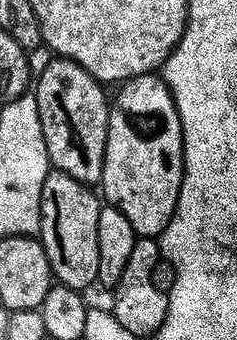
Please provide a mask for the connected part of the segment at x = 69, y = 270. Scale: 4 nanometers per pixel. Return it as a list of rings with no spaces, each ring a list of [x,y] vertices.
[[[51,173],[47,177],[45,194],[54,198],[54,239],[58,248],[52,251],[52,271],[61,286],[86,293],[100,280],[100,213],[103,204],[91,188],[72,177]]]

